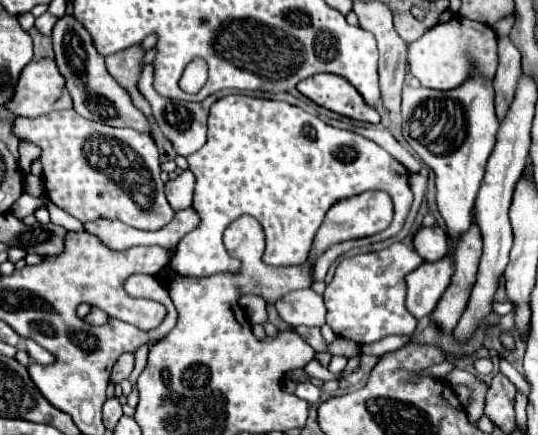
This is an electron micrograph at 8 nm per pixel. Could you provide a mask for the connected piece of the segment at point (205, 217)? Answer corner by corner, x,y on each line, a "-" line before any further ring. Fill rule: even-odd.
242,94
224,96
212,104
208,114
208,142
186,160
196,176
192,208
200,214
200,224
182,238
170,262
182,276
208,278
220,272
236,274
240,266
236,266
236,260
226,252
222,234
230,222
244,214
256,218
266,234
262,262
294,266
308,258
312,238
334,202
366,190
390,192
396,208
392,224
372,238
342,242
326,250
314,264
314,280
322,282
330,264
350,248
396,236
406,222
414,198
408,170
376,142
350,130
330,128
316,116
306,116
288,102

